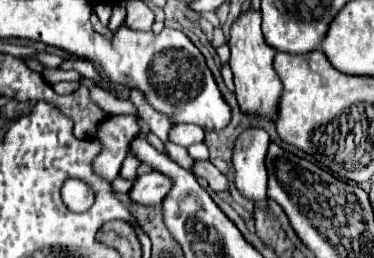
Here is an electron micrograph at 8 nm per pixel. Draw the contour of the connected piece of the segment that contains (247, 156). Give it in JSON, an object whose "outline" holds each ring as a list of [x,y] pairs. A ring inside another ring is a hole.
{"outline":[[[247,129],[235,143],[233,169],[235,169],[235,187],[251,197],[255,203],[267,201],[267,169],[265,155],[269,149],[269,135],[263,129]]]}

